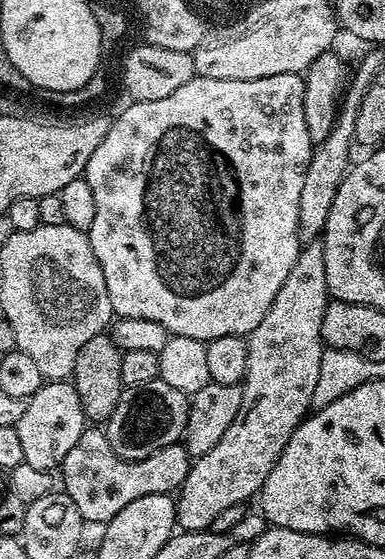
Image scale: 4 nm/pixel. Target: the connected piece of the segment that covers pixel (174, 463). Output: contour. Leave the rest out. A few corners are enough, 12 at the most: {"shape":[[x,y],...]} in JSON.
{"shape":[[97,426],[59,469],[82,521],[109,523],[147,494],[176,493],[184,443],[124,460]]}

